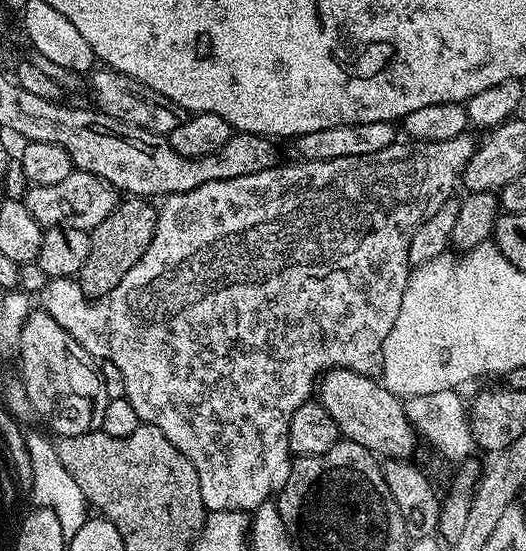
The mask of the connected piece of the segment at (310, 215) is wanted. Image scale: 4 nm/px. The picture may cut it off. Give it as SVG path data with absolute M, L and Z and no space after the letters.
M465 133L448 141L430 141L429 139L423 141L397 141L391 147L382 149L378 153L370 153L366 157L334 157L330 161L314 161L313 159L295 161L296 163L290 164L289 167L277 165L266 169L262 173L250 173L246 177L230 177L230 181L210 181L206 185L198 185L198 189L190 189L190 193L178 193L177 195L167 196L161 202L164 204L159 204L156 216L156 232L146 249L146 253L142 253L142 257L134 265L134 269L130 269L130 273L126 273L122 277L122 281L118 281L118 285L114 285L114 289L110 289L108 295L101 295L96 298L86 297L84 290L75 278L49 279L42 292L42 298L44 298L44 303L42 303L43 310L47 311L50 317L54 317L54 321L66 333L70 333L70 337L74 337L78 341L78 345L82 345L82 349L86 349L86 353L92 356L93 360L107 361L118 365L118 369L122 372L122 381L126 381L126 398L130 401L130 405L134 405L134 413L138 413L141 423L149 423L158 429L162 429L164 436L188 458L190 465L194 465L194 469L198 473L198 485L202 489L202 501L204 502L205 512L242 511L251 513L265 503L269 496L271 496L268 494L271 493L272 486L274 486L274 491L278 480L285 474L286 468L290 463L290 452L288 450L290 417L294 417L294 409L298 409L298 405L307 403L313 398L314 392L318 387L318 380L323 376L324 372L331 371L334 367L346 367L354 373L365 375L375 380L379 380L383 376L382 345L386 341L386 337L390 337L390 329L394 329L394 321L398 317L398 309L402 309L402 293L406 293L406 285L408 284L410 274L408 254L410 253L411 238L414 236L414 231L420 225L430 217L434 217L434 213L438 213L438 209L442 209L442 205L447 199L453 198L455 191L452 190L458 187L458 182L464 173L464 166L468 164L470 157L476 152L477 146L478 139L472 136L472 133Z

